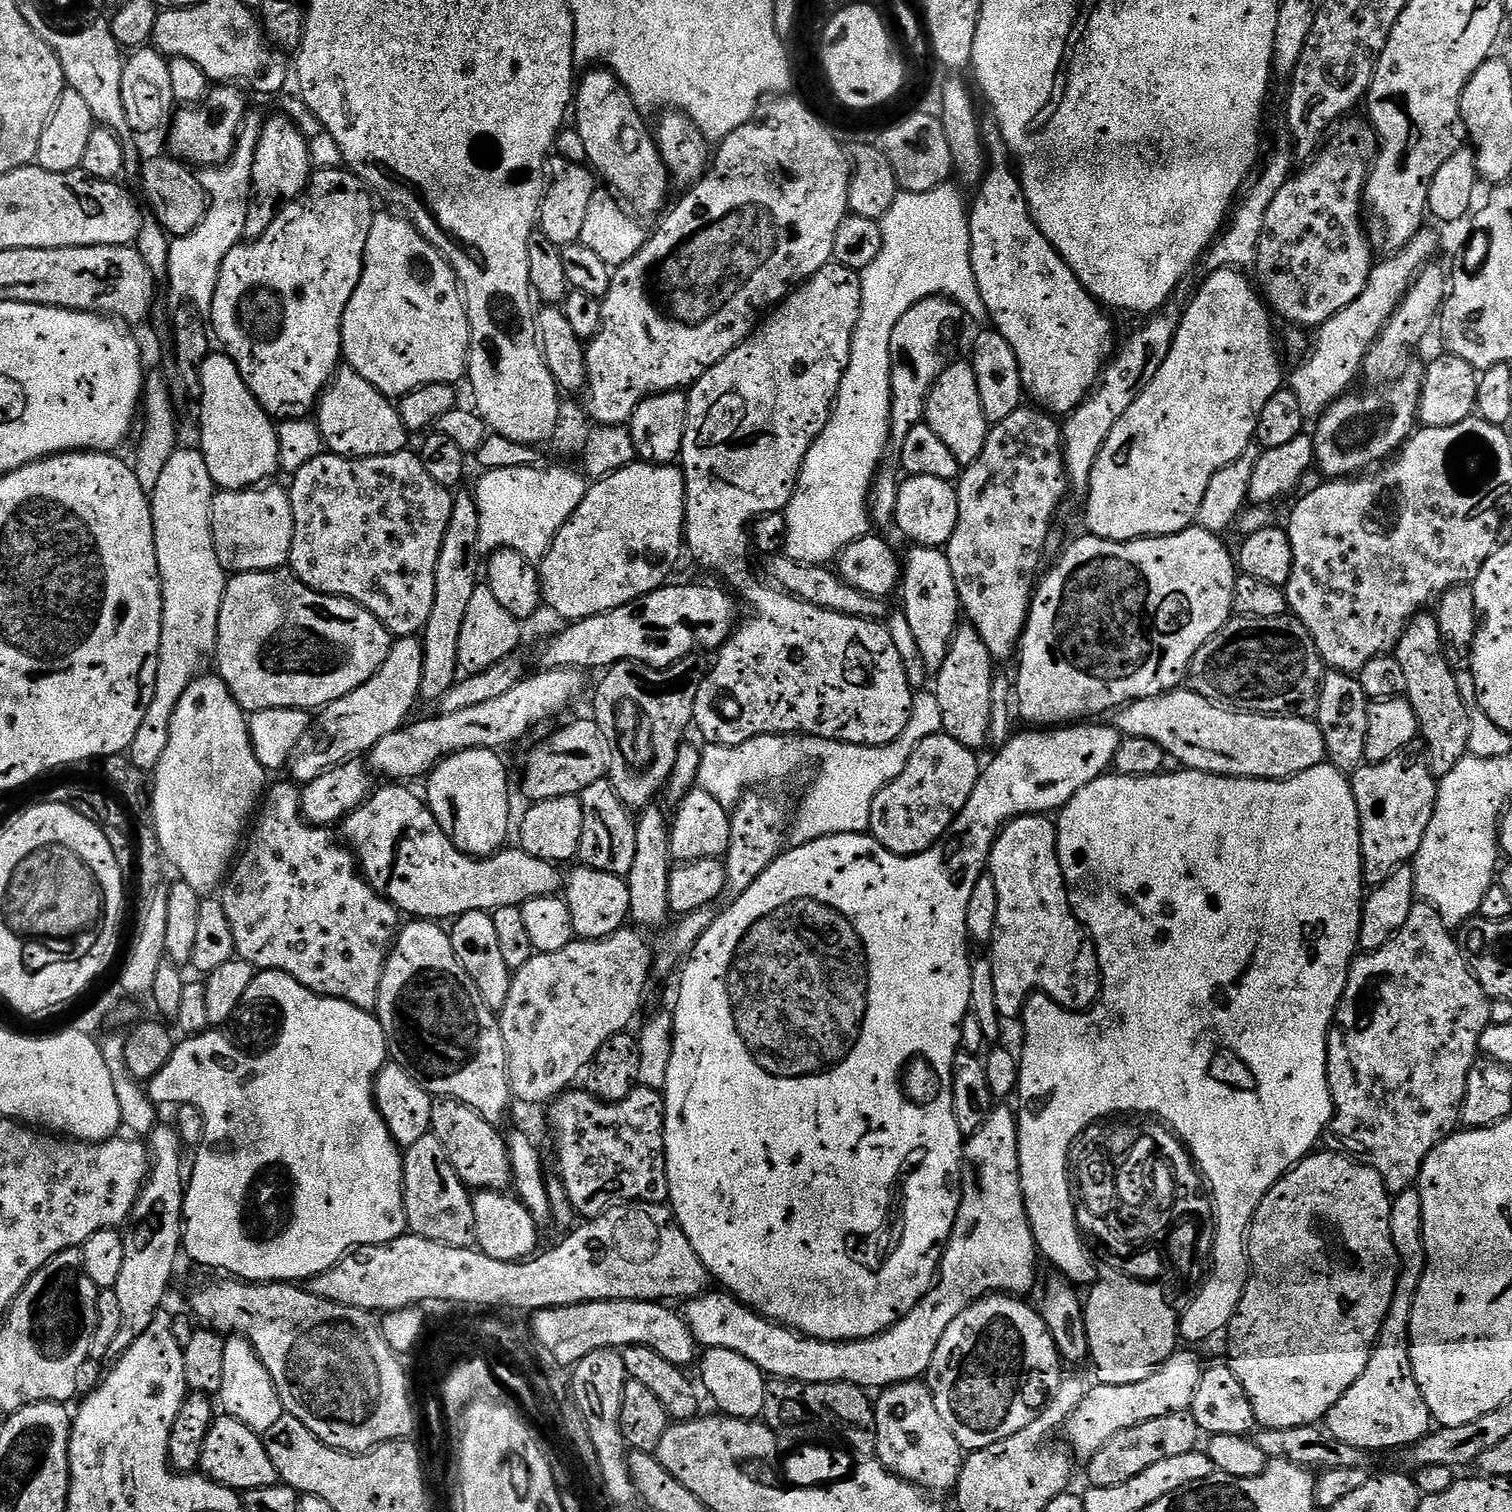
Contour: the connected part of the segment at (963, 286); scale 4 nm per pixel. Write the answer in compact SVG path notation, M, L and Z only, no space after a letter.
M952 182L925 192L901 191L894 206L890 206L884 219L879 221L882 230L882 250L878 250L878 258L874 258L874 262L870 262L870 266L866 266L860 273L860 317L852 335L850 358L836 395L836 403L832 405L832 416L810 446L794 494L783 511L788 523L784 552L798 562L817 566L827 565L839 557L840 551L847 544L860 536L869 535L868 497L872 491L872 481L875 480L885 459L890 434L890 334L894 334L898 318L902 318L902 314L906 314L910 306L931 296L942 295L954 298L965 317L969 316L980 324L989 323L986 302L982 302L982 294L978 290L978 282L972 269L972 239L968 229L970 208L966 200L964 204L963 194L965 195Z

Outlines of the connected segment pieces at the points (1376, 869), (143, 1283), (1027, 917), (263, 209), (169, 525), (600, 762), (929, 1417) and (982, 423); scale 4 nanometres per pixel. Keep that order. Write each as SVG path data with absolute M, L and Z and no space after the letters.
M1408 755L1365 762L1350 776L1360 819L1364 883L1368 886L1381 884L1415 857L1418 846L1422 846L1422 834L1426 834L1426 826L1430 826L1434 814L1437 777L1432 775L1423 755Z
M157 1126L147 1137L146 1143L149 1153L154 1154L150 1160L148 1179L134 1202L122 1232L122 1271L115 1286L118 1306L122 1309L122 1326L118 1326L114 1342L110 1342L108 1356L112 1358L126 1354L126 1350L130 1350L130 1346L146 1334L146 1326L150 1326L156 1313L161 1311L163 1304L160 1303L172 1284L176 1259L182 1256L186 1172L180 1169L180 1133L172 1126Z
M1029 814L1008 821L988 856L987 875L994 878L994 890L998 890L998 918L994 922L994 934L990 945L990 959L994 974L994 995L1001 1017L1019 1017L1024 1003L1033 994L1049 996L1064 1008L1087 1010L1100 998L1100 963L1096 944L1072 912L1060 855L1056 849L1056 825L1047 815Z
M282 114L266 120L261 127L252 167L253 198L248 208L244 231L248 240L256 240L266 234L266 230L270 230L270 222L274 222L285 206L305 195L313 171L314 165L308 153L308 140L296 127L296 123Z
M177 447L170 455L170 460L163 467L150 499L152 501L152 521L154 522L154 546L158 554L158 570L160 571L160 589L162 590L162 638L158 650L158 674L154 686L154 698L150 702L150 710L146 710L146 718L142 718L142 726L138 726L138 734L134 734L134 742L130 749L130 759L134 766L141 768L145 774L151 773L158 766L162 754L166 751L166 742L170 742L170 718L174 718L174 706L178 706L178 698L186 690L192 679L201 675L204 659L213 655L218 634L218 618L224 607L224 586L226 573L218 562L218 554L214 550L214 534L212 533L212 500L217 494L217 487L210 478L210 470L206 470L204 455L199 447Z
M595 719L576 720L558 729L549 740L542 741L529 754L524 764L524 792L532 802L579 796L586 786L594 786L594 782L607 777L608 762L608 744Z
M919 1379L890 1384L876 1400L875 1457L888 1471L909 1480L929 1493L951 1493L956 1487L966 1459L965 1449L938 1412L931 1387Z
M967 359L954 361L937 376L924 407L923 423L928 424L930 430L938 434L938 438L942 438L943 444L954 453L954 458L958 458L960 465L972 464L974 458L982 454L982 446L986 446L990 425L982 410L978 378Z

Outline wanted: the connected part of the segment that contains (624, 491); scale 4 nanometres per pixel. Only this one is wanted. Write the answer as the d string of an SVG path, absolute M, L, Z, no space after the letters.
M633 462L631 464L627 464L622 470L618 470L614 474L610 474L609 476L604 477L603 480L597 480L595 483L589 487L588 493L586 494L586 498L582 498L582 506L578 506L578 510L574 510L574 514L571 518L566 522L566 526L562 526L562 530L558 530L558 534L554 538L554 542L548 548L547 554L544 555L543 560L539 561L538 571L540 573L540 595L542 597L543 603L545 605L548 604L553 608L554 611L557 612L558 615L564 619L564 622L575 622L578 620L585 620L586 618L590 618L591 616L597 616L598 614L602 614L603 612L609 612L610 610L614 610L618 606L626 606L630 602L634 602L638 598L642 598L646 594L650 594L653 592L655 588L665 587L668 575L672 572L672 567L676 564L676 559L680 556L680 548L682 552L682 545L684 544L684 474L683 471L676 464L645 464L643 462Z

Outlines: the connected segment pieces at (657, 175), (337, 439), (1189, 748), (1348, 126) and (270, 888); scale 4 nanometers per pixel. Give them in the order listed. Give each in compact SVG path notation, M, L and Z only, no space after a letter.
M596 66L585 72L588 73L581 80L579 77L574 88L574 127L582 134L582 143L586 145L587 163L603 179L605 176L613 184L611 187L629 205L633 204L631 207L637 213L658 211L664 203L669 203L670 173L660 157L653 133L640 117L643 116L641 109L633 102L626 86L622 86L609 69Z
M347 366L341 367L327 388L320 393L314 419L324 439L324 447L337 456L389 456L409 447L410 433L402 422L400 409L384 396L362 374Z
M1177 690L1166 692L1163 696L1146 698L1145 700L1133 700L1131 704L1119 709L1115 713L1116 720L1114 724L1125 737L1142 736L1146 739L1152 739L1169 757L1177 760L1177 765L1193 772L1213 772L1215 776L1247 776L1249 780L1287 780L1289 776L1296 776L1300 772L1310 770L1314 766L1323 763L1327 757L1325 750L1325 739L1322 738L1322 732L1319 724L1313 719L1305 718L1295 714L1261 714L1259 712L1241 712L1233 710L1227 706L1221 706L1204 696L1198 695L1191 690Z
M1356 114L1349 115L1335 125L1334 131L1325 139L1320 151L1316 153L1311 163L1304 166L1301 172L1299 169L1295 175L1284 183L1282 190L1278 190L1278 195L1275 196L1274 202L1270 202L1270 210L1266 210L1266 222L1262 222L1262 238L1258 242L1258 250L1256 251L1254 271L1256 271L1257 277L1255 276L1255 279L1258 281L1259 291L1262 293L1267 307L1277 317L1280 315L1282 319L1289 320L1292 326L1303 326L1305 329L1311 328L1311 330L1318 329L1320 325L1326 323L1334 314L1344 310L1350 302L1354 302L1362 294L1367 279L1370 278L1374 258L1372 258L1372 244L1368 241L1368 232L1364 229L1364 216L1366 220L1364 188L1368 184L1368 173L1372 171L1372 163L1376 161L1377 151L1376 129L1372 127L1367 119L1361 118L1359 120Z
M273 783L267 789L266 799L258 812L258 819L235 861L234 867L229 871L219 893L218 899L226 910L226 918L230 918L230 930L234 930L234 946L236 947L236 956L251 964L257 970L267 970L270 972L285 972L290 974L302 986L306 986L312 992L320 996L335 996L338 1000L345 1000L362 1010L372 1012L378 1002L378 990L382 982L384 973L384 964L388 960L388 953L398 935L398 929L402 924L401 913L396 909L386 897L373 890L364 879L353 853L349 851L343 843L335 844L327 827L313 826L304 819L300 810L301 789L295 783L288 784Z

